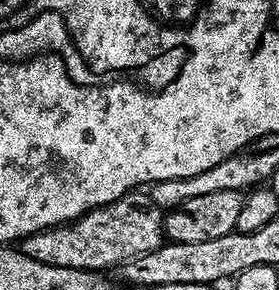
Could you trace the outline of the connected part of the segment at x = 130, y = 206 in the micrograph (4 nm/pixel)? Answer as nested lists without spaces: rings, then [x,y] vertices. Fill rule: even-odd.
[[[134,191],[126,193],[117,201],[93,209],[82,217],[67,221],[64,225],[54,225],[51,229],[33,233],[20,242],[19,248],[22,253],[31,255],[31,259],[39,259],[39,263],[72,269],[109,271],[112,265],[120,267],[162,245],[166,237],[165,221],[161,215],[163,209],[153,202],[148,192]]]

